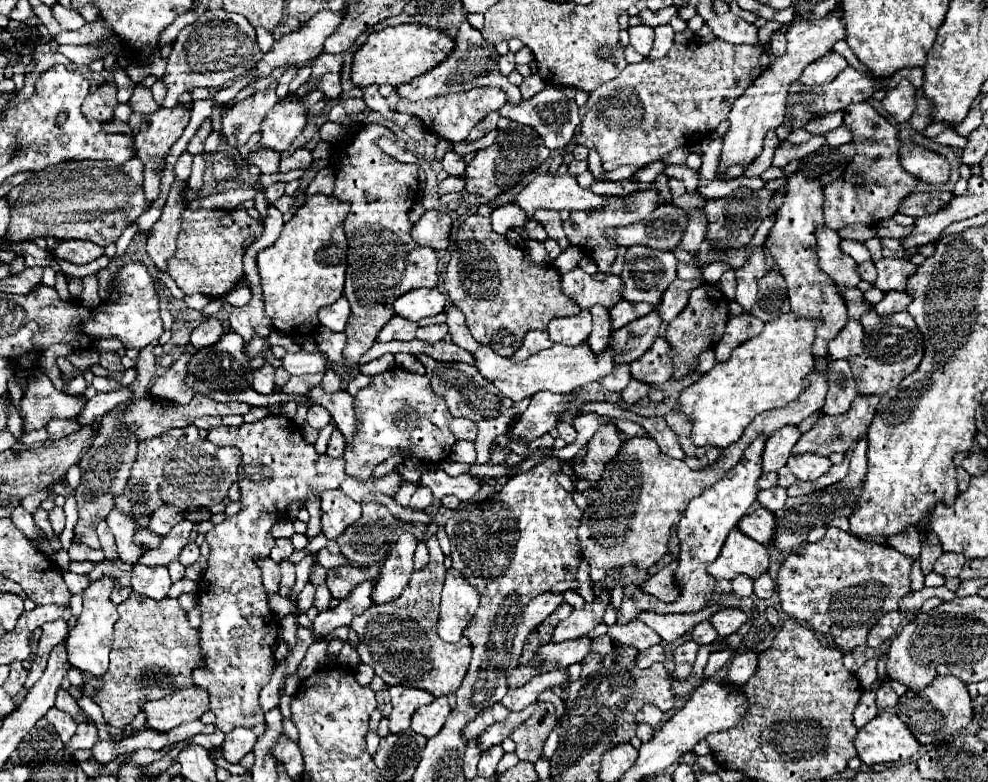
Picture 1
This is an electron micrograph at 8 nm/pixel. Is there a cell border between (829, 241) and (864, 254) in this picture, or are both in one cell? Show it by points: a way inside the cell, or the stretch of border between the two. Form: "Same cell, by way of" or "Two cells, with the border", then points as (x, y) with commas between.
Two cells, with the border (841, 240), (840, 247), (842, 248), (842, 251), (844, 251), (846, 255), (850, 255), (850, 257), (854, 259), (854, 261), (858, 264)

